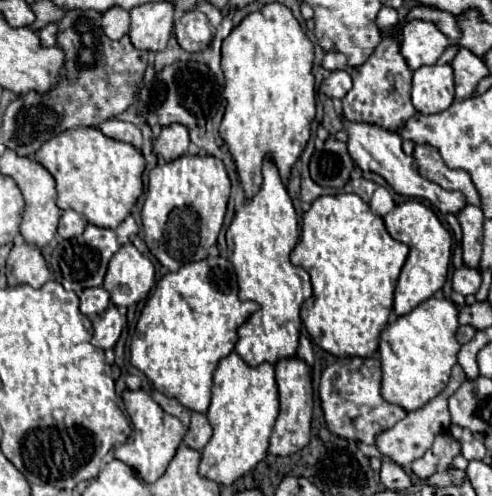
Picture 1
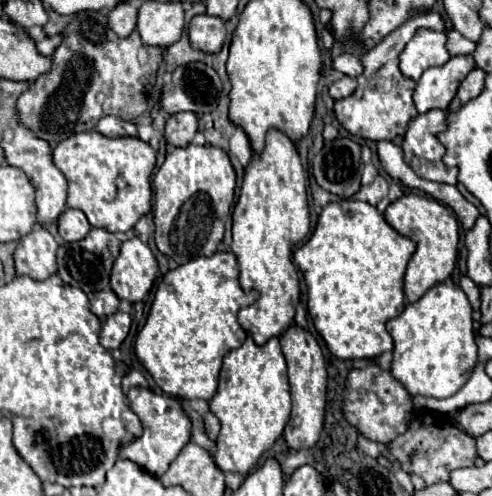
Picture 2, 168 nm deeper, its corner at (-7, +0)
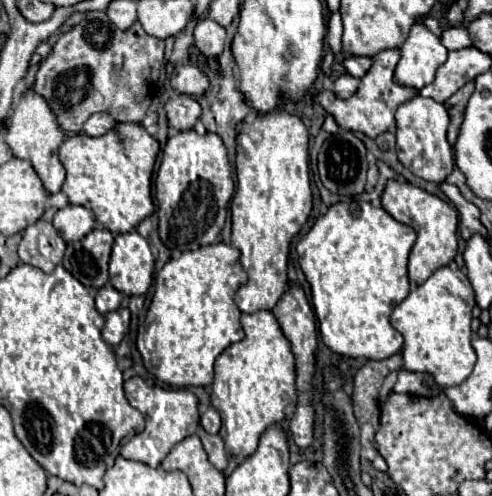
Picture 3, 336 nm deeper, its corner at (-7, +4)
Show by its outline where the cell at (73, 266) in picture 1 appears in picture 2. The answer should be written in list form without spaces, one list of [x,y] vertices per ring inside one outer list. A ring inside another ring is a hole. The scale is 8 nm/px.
[[[98,227],[90,229],[90,233],[76,243],[64,243],[56,255],[60,279],[72,287],[80,287],[84,293],[108,289],[110,269],[120,253],[120,245],[122,245],[122,241],[114,233],[110,233],[106,229],[98,229]]]

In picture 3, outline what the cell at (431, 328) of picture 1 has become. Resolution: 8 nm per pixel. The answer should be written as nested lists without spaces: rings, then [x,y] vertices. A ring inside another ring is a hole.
[[[440,267],[424,283],[416,285],[408,297],[392,311],[390,317],[392,327],[404,337],[404,369],[424,371],[432,375],[442,387],[462,383],[472,373],[472,367],[476,363],[476,353],[470,345],[470,321],[474,305],[474,289],[466,273],[458,267]]]

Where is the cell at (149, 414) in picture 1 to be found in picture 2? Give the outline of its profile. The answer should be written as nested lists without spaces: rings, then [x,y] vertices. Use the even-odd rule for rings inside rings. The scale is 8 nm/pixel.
[[[131,388],[128,391],[128,401],[130,401],[130,409],[140,417],[144,433],[140,439],[120,449],[120,459],[134,461],[142,469],[146,469],[150,475],[162,477],[166,469],[170,467],[170,463],[178,457],[178,453],[190,441],[190,419],[182,411],[182,405],[178,399],[158,395],[147,388]]]

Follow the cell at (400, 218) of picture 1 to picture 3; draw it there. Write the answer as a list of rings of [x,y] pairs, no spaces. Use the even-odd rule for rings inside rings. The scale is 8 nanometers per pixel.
[[[390,179],[382,193],[382,207],[396,221],[410,225],[418,233],[418,239],[410,251],[410,263],[408,263],[408,273],[412,283],[416,285],[424,283],[436,269],[448,265],[454,259],[458,249],[459,218],[457,210],[448,201],[436,195],[430,195],[422,187],[416,187],[410,183],[398,183],[396,179]]]

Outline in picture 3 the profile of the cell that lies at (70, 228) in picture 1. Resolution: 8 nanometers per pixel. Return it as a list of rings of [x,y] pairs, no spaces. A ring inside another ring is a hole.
[[[66,205],[56,211],[54,227],[64,241],[80,241],[96,227],[96,221],[90,209],[80,205]]]

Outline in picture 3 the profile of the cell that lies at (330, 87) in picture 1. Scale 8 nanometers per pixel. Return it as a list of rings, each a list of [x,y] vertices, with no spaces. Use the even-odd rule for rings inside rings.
[[[346,73],[346,75],[342,75],[342,77],[338,77],[334,81],[334,95],[340,97],[340,99],[348,99],[348,97],[352,97],[356,93],[358,85],[360,85],[360,79]]]

